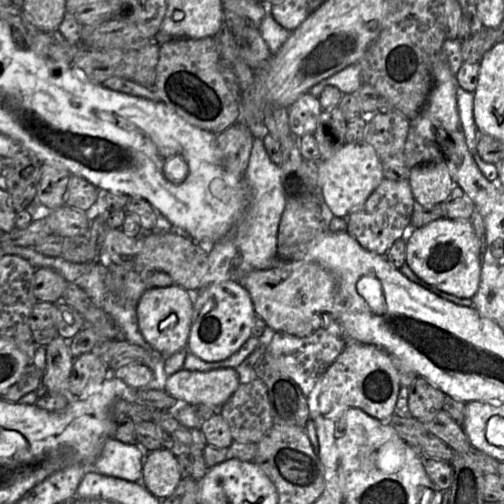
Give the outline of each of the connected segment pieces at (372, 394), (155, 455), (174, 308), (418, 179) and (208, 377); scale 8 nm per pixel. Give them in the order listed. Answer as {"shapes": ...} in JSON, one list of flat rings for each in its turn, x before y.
{"shapes":[[[349,344,321,378,319,410,326,419,340,418,349,409,357,408,384,420,394,415,401,387,393,357,387,351,373,344]],[[168,449,145,451,145,461,142,474,142,485,155,497,164,500,171,496,182,480,177,457]],[[172,285,148,289,137,306,137,318,144,339,159,353,170,356,187,347,193,321,194,296,188,290]],[[427,163,412,168,409,183,416,203,422,206,447,201,457,185,442,163]],[[234,368,206,372,182,369,165,379,164,390,178,402,221,407,239,386,240,377]]]}

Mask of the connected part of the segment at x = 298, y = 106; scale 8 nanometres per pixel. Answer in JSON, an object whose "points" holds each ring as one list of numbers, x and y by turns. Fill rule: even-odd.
{"points":[[304,93,299,96,287,108,292,134,297,138,307,134,314,134,322,110,318,97,310,93]]}

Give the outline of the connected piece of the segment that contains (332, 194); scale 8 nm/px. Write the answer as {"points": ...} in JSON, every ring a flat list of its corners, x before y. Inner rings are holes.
{"points":[[365,142,345,143,331,158,324,160,318,175,321,199,334,216,348,215,363,205,384,179,382,162,372,146]]}

